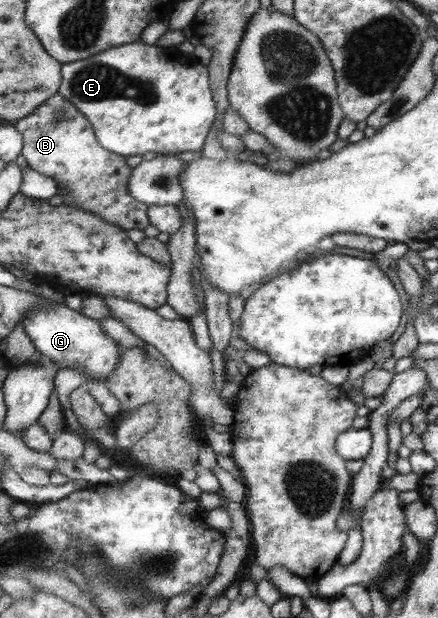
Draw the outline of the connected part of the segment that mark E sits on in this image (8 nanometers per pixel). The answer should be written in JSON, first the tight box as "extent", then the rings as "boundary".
{"extent":[56,41,216,157],"boundary":[[[141,41],[123,44],[77,62],[61,65],[61,85],[56,91],[73,103],[92,126],[105,151],[123,157],[178,154],[201,151],[207,129],[216,119],[216,102],[211,99],[207,69],[193,55],[182,55],[174,46],[161,48]]]}

